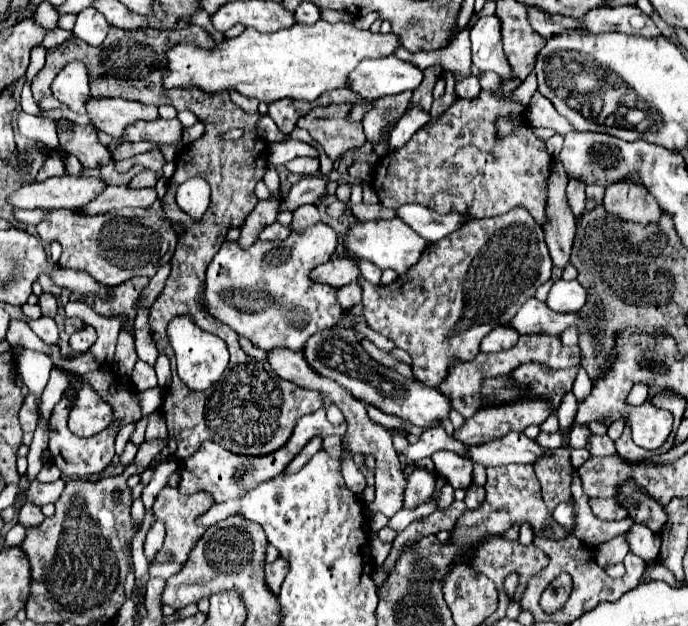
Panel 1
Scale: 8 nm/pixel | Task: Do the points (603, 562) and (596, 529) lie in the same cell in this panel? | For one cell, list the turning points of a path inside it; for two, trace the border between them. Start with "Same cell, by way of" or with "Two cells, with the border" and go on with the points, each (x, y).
Two cells, with the border (593, 549), (595, 547), (598, 547), (600, 544), (603, 544), (604, 542), (611, 540), (613, 537), (625, 535)

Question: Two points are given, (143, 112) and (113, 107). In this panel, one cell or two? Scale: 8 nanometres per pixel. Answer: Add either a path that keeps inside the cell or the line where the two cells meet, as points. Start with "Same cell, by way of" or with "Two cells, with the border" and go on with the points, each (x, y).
Same cell, by way of (128, 110)

